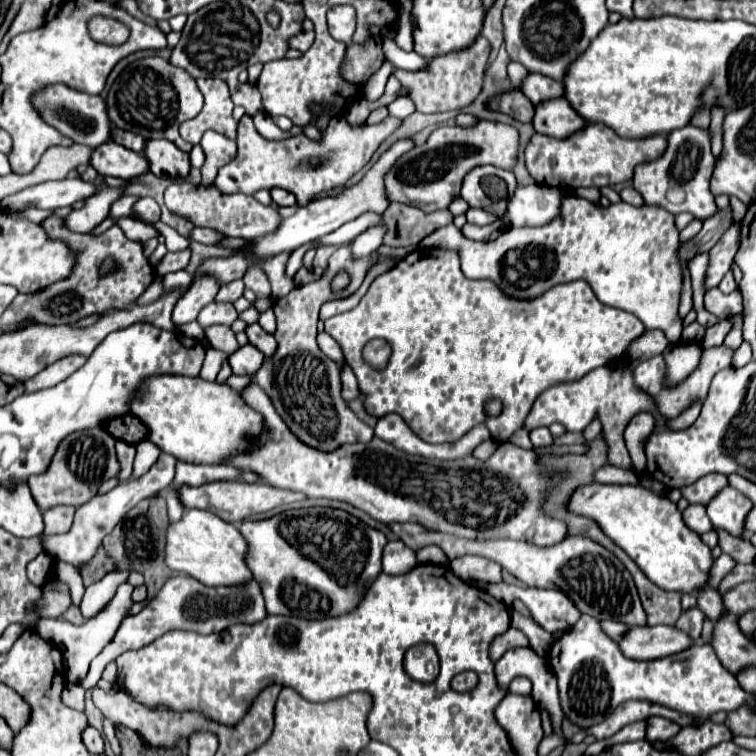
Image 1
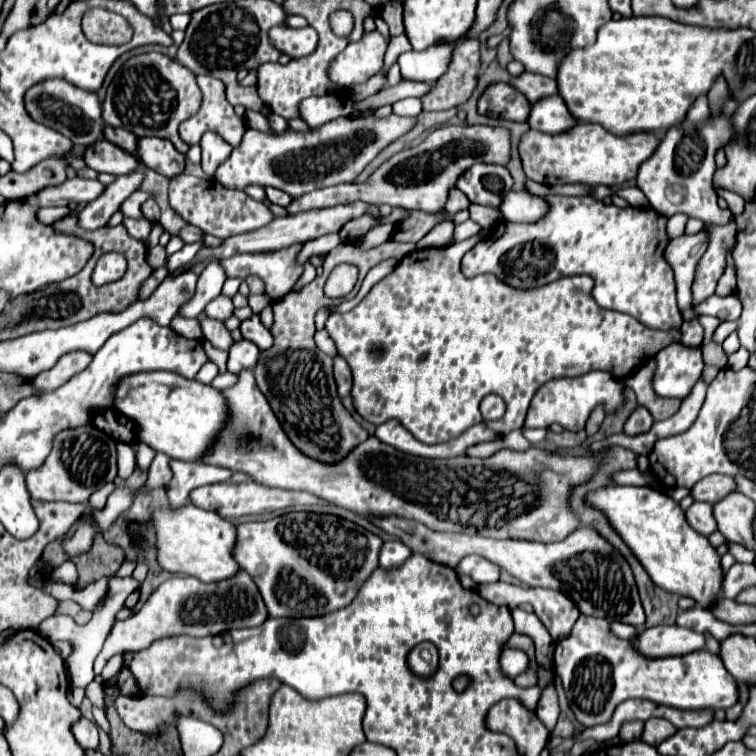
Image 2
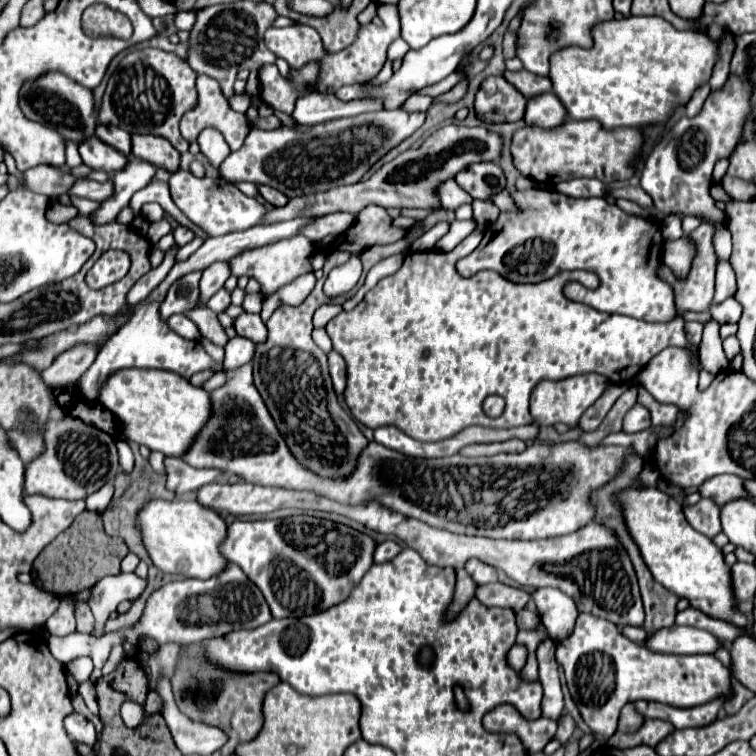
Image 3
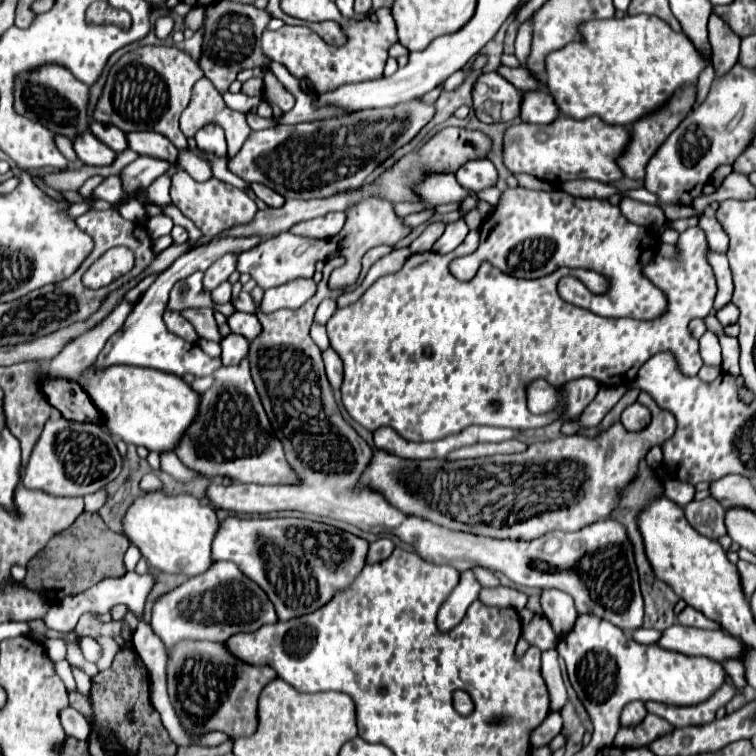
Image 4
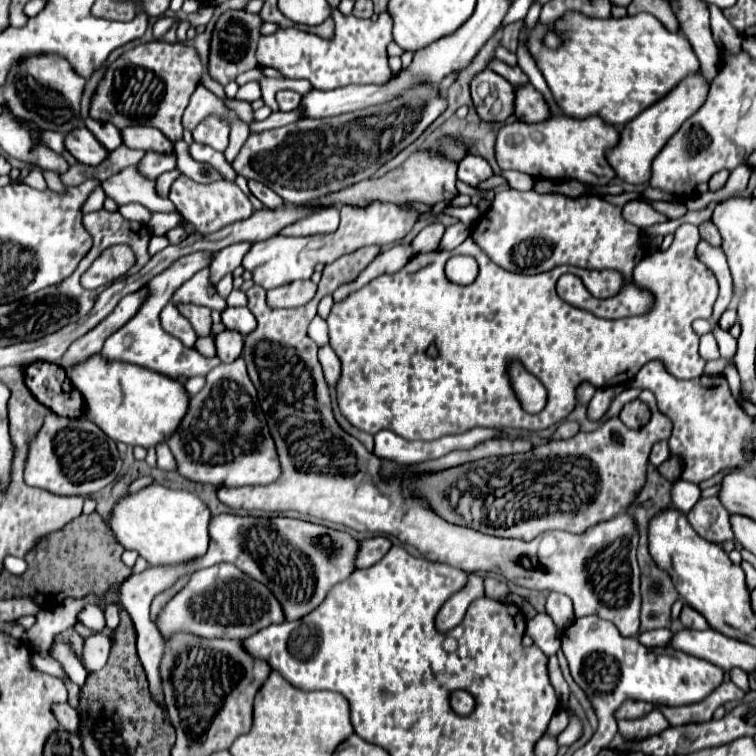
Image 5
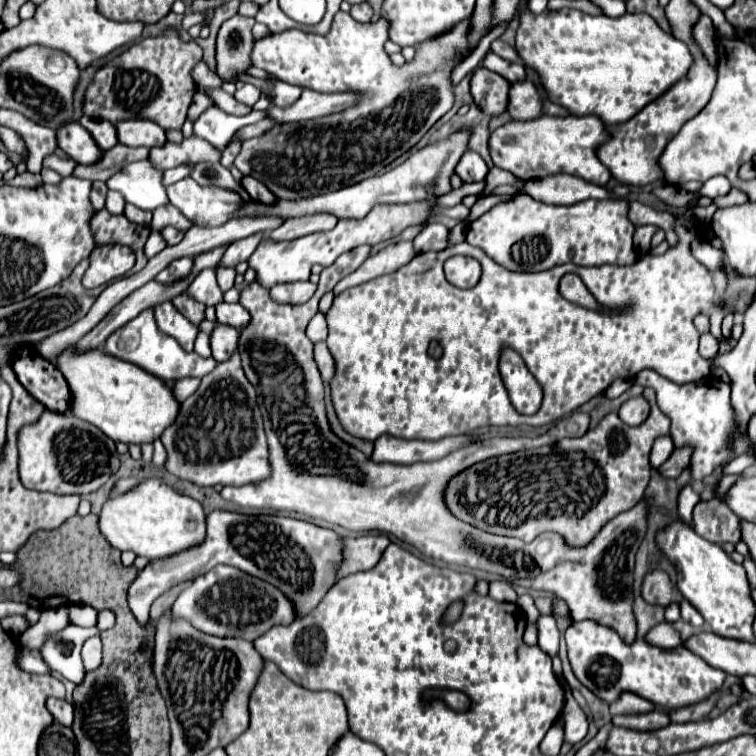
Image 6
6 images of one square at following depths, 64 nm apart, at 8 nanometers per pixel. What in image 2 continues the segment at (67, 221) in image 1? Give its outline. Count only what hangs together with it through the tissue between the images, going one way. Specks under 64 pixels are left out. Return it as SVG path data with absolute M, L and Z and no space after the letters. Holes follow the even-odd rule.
M138 168L132 174L126 176L118 176L114 184L106 186L106 190L102 192L102 196L98 196L98 200L88 202L80 212L78 212L78 224L84 230L96 230L108 224L110 216L120 208L120 204L132 194L136 192L136 188L140 186L144 178L144 170Z

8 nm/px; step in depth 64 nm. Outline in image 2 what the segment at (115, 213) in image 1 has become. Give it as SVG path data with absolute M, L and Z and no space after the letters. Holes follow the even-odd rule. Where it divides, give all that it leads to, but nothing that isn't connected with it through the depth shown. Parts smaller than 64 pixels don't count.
M136 190L128 200L124 200L124 204L120 206L120 212L122 212L126 218L138 218L138 214L140 214L140 204L142 204L144 200L148 200L148 198L150 198L150 194Z

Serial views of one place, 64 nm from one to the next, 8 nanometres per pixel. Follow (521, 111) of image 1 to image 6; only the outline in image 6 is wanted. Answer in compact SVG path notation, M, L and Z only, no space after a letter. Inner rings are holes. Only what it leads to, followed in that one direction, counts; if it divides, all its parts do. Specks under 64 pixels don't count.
M480 66L472 74L470 86L472 86L472 98L484 114L500 116L506 112L508 92L510 92L510 82L506 78Z

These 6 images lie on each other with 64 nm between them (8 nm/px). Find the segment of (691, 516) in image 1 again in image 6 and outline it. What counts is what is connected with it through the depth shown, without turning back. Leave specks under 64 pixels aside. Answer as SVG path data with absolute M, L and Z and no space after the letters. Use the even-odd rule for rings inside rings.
M700 500L692 512L692 528L696 534L714 544L740 540L740 518L720 500Z

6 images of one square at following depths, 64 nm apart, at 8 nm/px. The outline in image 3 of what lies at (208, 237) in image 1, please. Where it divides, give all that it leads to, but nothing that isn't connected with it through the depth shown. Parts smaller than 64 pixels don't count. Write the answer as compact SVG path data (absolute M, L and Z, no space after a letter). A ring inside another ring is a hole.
M178 226L172 234L174 234L174 240L176 240L178 246L184 246L194 238L194 232L190 228L186 228L186 226Z

